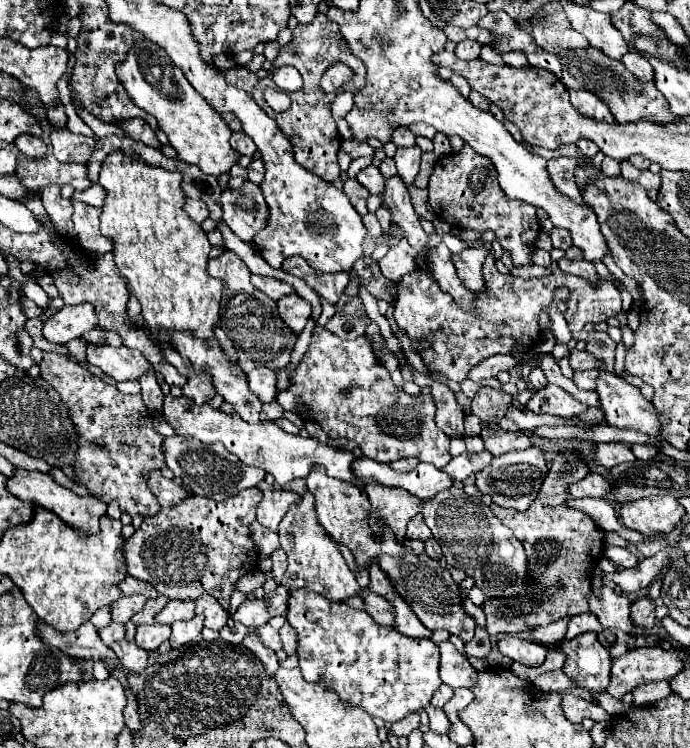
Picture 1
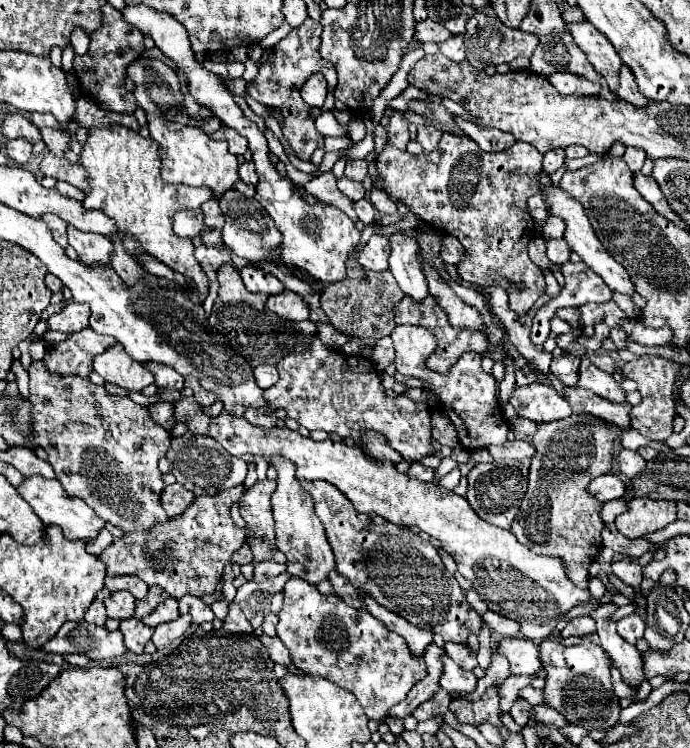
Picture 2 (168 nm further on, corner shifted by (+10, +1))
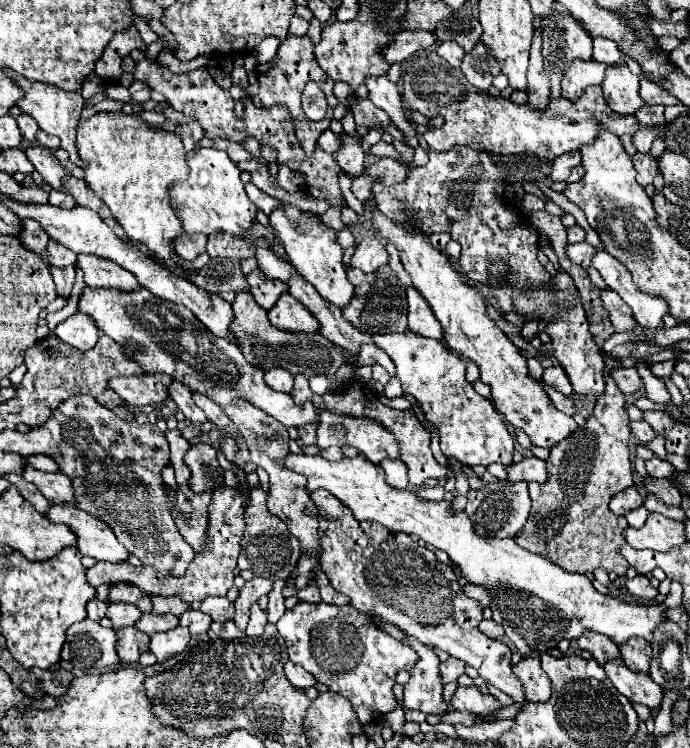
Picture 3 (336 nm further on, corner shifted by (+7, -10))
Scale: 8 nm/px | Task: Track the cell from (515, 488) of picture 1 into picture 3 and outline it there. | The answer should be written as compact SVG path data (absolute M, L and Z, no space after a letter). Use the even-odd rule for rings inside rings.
M486 484L484 490L480 492L468 492L468 504L466 504L466 514L476 530L478 536L484 538L514 538L516 532L524 526L530 510L530 496L528 496L528 484Z

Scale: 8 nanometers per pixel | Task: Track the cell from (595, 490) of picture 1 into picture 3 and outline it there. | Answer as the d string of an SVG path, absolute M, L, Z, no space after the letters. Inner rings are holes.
M632 486L632 488L626 488L624 492L616 494L612 500L610 500L610 510L618 516L624 516L628 514L630 510L636 510L644 504L644 498L638 494L638 490Z

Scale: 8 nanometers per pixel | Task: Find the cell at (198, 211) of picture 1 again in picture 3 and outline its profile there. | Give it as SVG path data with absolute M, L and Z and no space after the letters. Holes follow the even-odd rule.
M182 234L174 240L174 250L184 260L194 260L206 252L206 236L200 234Z

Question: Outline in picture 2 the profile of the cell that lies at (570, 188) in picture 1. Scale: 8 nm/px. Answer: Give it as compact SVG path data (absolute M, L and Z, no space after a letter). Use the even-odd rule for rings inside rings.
M553 149L553 151L545 153L545 157L543 157L543 171L545 171L547 175L553 175L563 163L565 163L565 153L563 153L563 149Z

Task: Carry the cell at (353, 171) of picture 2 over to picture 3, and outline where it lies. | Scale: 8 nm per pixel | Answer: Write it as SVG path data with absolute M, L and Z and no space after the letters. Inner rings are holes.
M346 132L336 136L340 140L340 148L334 154L338 166L352 178L360 176L364 172L364 150L360 146L360 138Z

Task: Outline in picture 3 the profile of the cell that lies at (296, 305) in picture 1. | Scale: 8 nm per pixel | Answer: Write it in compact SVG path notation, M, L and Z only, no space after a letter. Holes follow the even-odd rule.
M288 292L280 296L280 300L268 310L270 322L280 330L290 332L318 332L320 324L316 324L316 318Z

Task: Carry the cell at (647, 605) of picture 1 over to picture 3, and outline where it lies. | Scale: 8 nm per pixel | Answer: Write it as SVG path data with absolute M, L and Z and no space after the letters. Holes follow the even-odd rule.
M632 640L628 648L620 648L624 652L624 664L632 672L650 672L650 660L652 660L652 648L648 644L640 644L640 640Z

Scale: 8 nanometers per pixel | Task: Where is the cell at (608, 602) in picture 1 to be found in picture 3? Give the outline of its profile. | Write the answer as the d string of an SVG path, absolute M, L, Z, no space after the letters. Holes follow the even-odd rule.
M624 662L606 664L604 670L606 670L606 676L612 680L612 684L618 688L618 692L622 692L630 702L648 706L650 710L660 708L664 692L650 676L640 676L624 668Z

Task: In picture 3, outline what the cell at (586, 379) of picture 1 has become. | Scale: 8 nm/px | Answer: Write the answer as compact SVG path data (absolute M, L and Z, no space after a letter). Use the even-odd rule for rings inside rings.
M550 366L544 370L542 380L546 386L562 392L562 394L572 394L572 386L568 382L568 376L564 376L564 370L560 366Z

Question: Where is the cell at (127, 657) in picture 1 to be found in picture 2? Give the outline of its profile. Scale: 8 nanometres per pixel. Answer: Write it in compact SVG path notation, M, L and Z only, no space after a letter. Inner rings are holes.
M85 621L65 623L57 635L43 645L49 653L83 653L91 661L115 659L127 653L123 637L119 631L107 631L99 625L89 625Z

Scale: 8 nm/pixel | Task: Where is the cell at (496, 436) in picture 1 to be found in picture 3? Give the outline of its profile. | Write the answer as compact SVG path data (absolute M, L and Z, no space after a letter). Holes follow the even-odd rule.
M524 458L520 464L508 466L508 480L510 482L546 482L546 462L540 458Z

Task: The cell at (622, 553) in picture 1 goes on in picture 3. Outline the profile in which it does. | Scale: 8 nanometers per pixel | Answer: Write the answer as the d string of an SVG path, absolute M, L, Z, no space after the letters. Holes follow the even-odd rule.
M636 576L636 578L628 580L628 582L626 582L626 588L628 588L628 592L630 592L632 596L644 598L644 600L652 600L652 598L658 594L658 590L650 584L650 580L648 580L646 576Z

